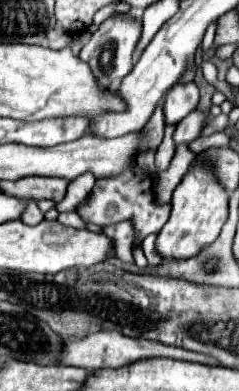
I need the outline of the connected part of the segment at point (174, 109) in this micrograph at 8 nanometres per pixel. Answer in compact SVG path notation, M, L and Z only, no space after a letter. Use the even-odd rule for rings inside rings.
M195 83L187 85L175 85L167 97L165 97L165 123L177 125L181 119L185 119L191 111L197 109L199 103L199 89Z

